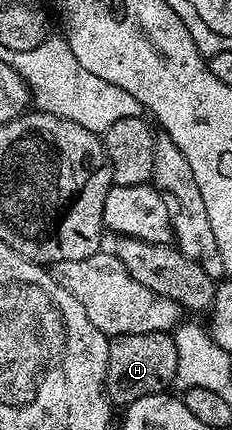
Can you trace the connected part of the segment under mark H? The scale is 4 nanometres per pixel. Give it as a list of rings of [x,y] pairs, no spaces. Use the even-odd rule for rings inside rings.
[[[156,331],[116,336],[109,344],[105,393],[114,404],[128,405],[139,397],[168,392],[174,386],[177,360],[172,334]]]

